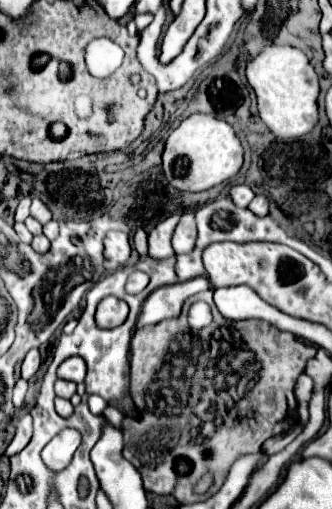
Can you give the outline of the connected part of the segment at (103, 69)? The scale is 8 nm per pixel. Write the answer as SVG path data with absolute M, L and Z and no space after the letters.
M96 38L96 40L88 42L88 46L84 50L84 58L86 58L86 70L92 76L106 78L120 68L124 52L110 38Z

